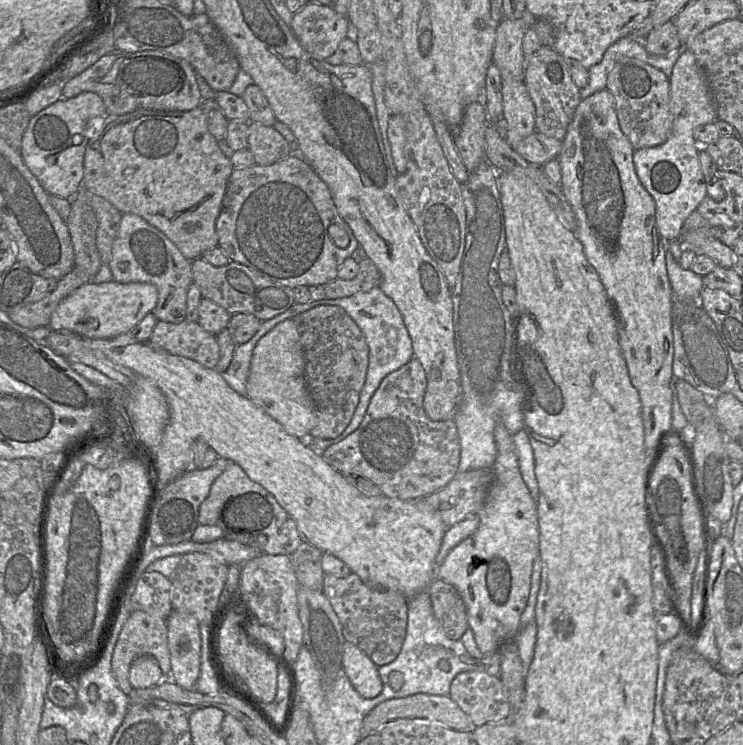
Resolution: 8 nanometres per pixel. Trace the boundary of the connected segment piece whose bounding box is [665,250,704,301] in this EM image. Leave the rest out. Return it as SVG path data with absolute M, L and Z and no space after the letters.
M669 250L665 253L665 260L673 293L679 297L700 301L704 289L703 278L690 269L683 269Z

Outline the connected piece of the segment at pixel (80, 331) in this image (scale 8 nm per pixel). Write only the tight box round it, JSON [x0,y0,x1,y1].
[48,282,158,339]

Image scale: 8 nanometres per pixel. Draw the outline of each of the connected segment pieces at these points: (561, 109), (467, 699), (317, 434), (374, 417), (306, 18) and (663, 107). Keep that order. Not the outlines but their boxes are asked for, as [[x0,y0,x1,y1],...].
[[524,46,582,141],[449,672,511,727],[292,305,369,438],[322,357,460,500],[290,2,349,59],[606,58,672,150]]

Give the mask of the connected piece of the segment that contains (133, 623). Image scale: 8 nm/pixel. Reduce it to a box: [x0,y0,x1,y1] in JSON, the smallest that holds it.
[112,610,171,695]

